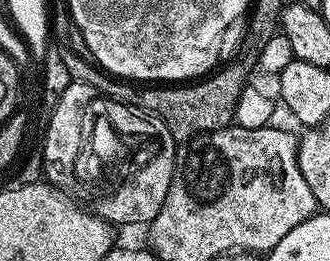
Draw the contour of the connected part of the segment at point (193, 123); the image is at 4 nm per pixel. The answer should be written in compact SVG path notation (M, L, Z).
M249 16L247 28L249 33L241 44L241 53L230 62L229 68L218 67L204 78L192 81L197 87L197 92L185 92L185 82L181 82L176 86L159 87L159 94L151 94L151 86L149 86L149 94L142 96L132 83L122 82L118 77L110 76L104 68L98 66L92 59L86 58L82 53L65 46L61 48L61 54L71 81L90 84L102 97L108 97L119 103L130 106L140 105L149 114L159 108L165 114L162 122L173 135L173 139L177 142L188 142L200 132L214 132L220 128L230 127L234 123L233 115L237 109L237 103L243 90L250 83L249 75L252 74L253 68L255 72L260 65L261 51L267 46L267 42L271 42L271 38L279 32L279 28L273 25L273 16L257 16L257 20Z

